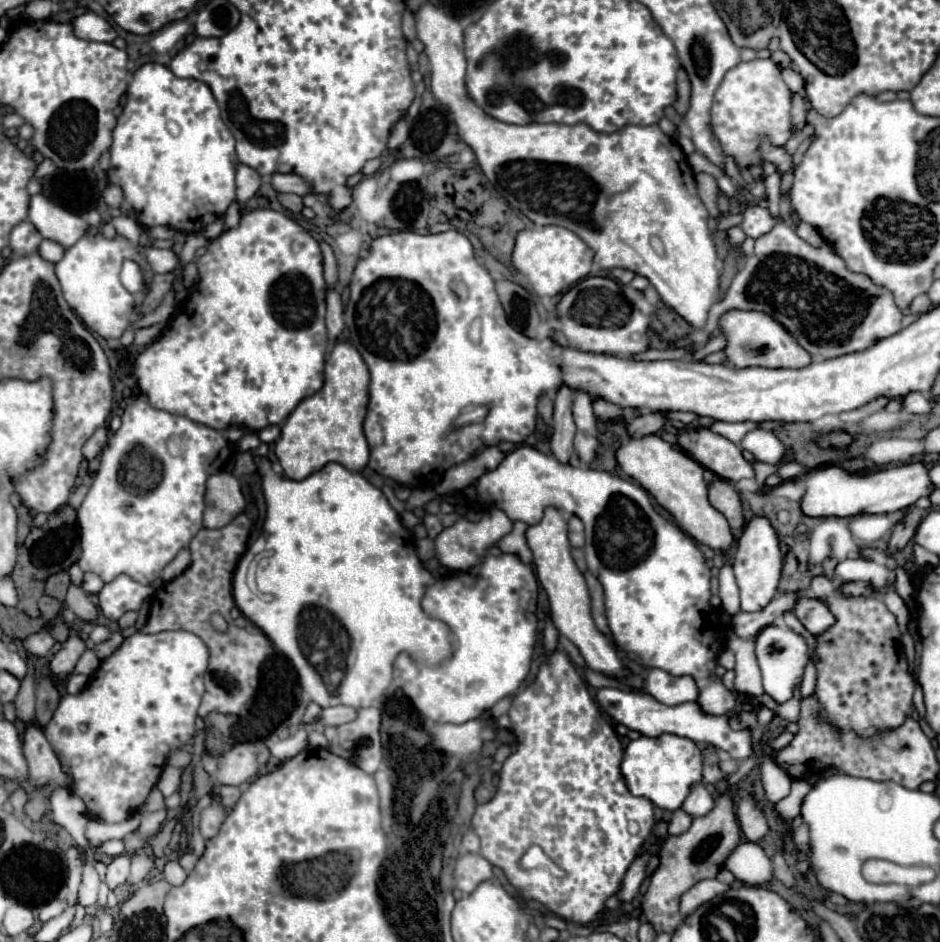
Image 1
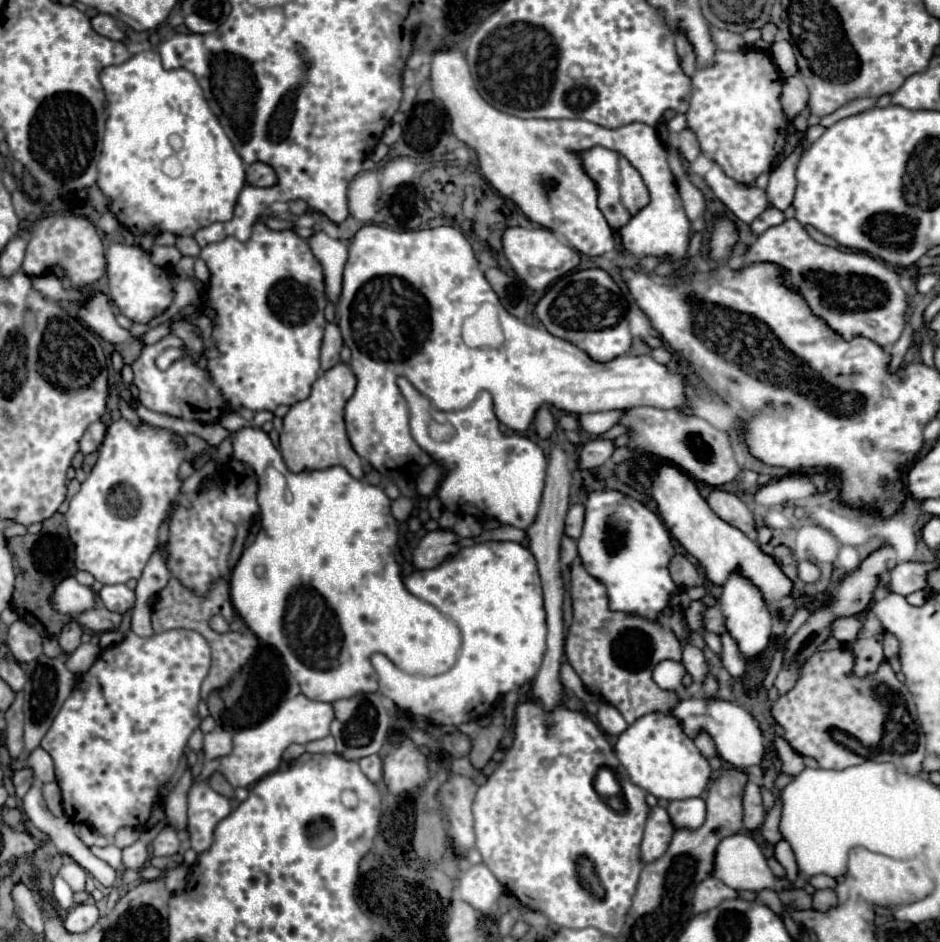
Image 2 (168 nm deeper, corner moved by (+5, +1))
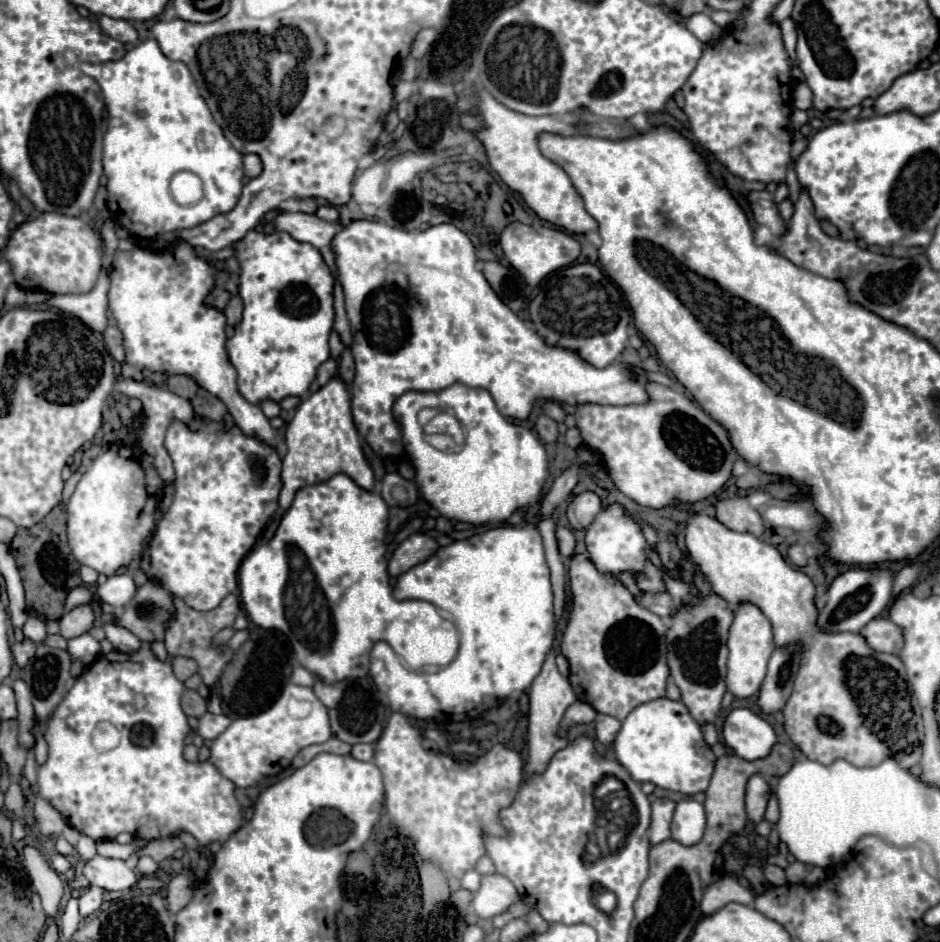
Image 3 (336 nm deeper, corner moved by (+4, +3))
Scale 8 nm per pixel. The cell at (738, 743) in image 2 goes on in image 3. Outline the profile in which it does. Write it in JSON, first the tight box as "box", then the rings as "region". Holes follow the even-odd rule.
{"box":[722,708,776,760],"region":[[[736,708],[724,718],[722,730],[726,746],[744,760],[758,760],[770,754],[776,734],[774,728],[748,708]]]}

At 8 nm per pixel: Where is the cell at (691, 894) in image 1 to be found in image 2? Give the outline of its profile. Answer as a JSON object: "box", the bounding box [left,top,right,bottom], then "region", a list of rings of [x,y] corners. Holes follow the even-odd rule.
{"box":[693,876,737,914],"region":[[[709,876],[707,880],[703,880],[693,896],[693,912],[701,914],[707,912],[715,906],[719,906],[723,900],[729,898],[737,898],[737,892],[725,884],[721,884],[721,880],[717,880],[715,876]]]}

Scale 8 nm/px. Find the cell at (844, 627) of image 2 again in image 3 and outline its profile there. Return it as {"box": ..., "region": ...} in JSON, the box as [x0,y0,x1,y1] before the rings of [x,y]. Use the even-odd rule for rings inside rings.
{"box":[858,618,902,654],"region":[[[874,618],[858,632],[872,650],[886,654],[900,654],[902,650],[902,630],[888,618]]]}

